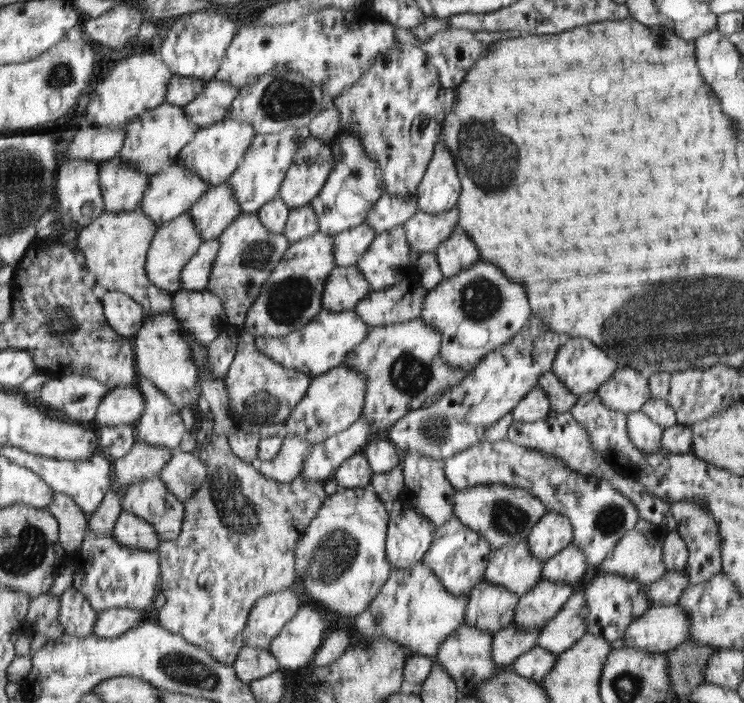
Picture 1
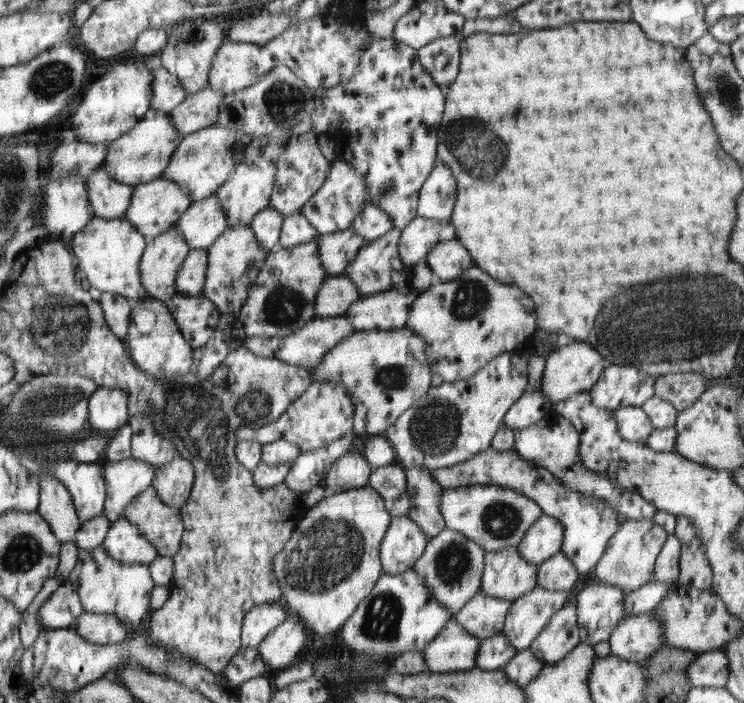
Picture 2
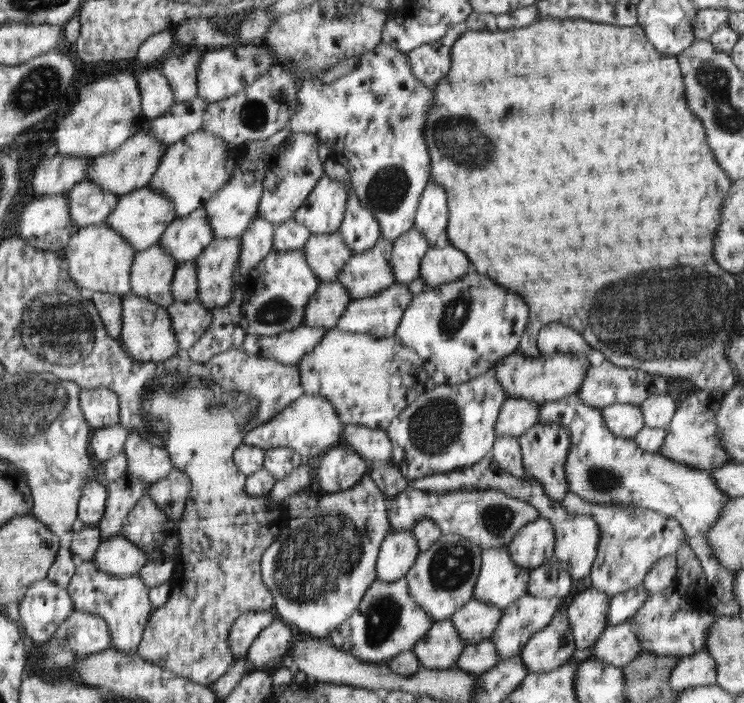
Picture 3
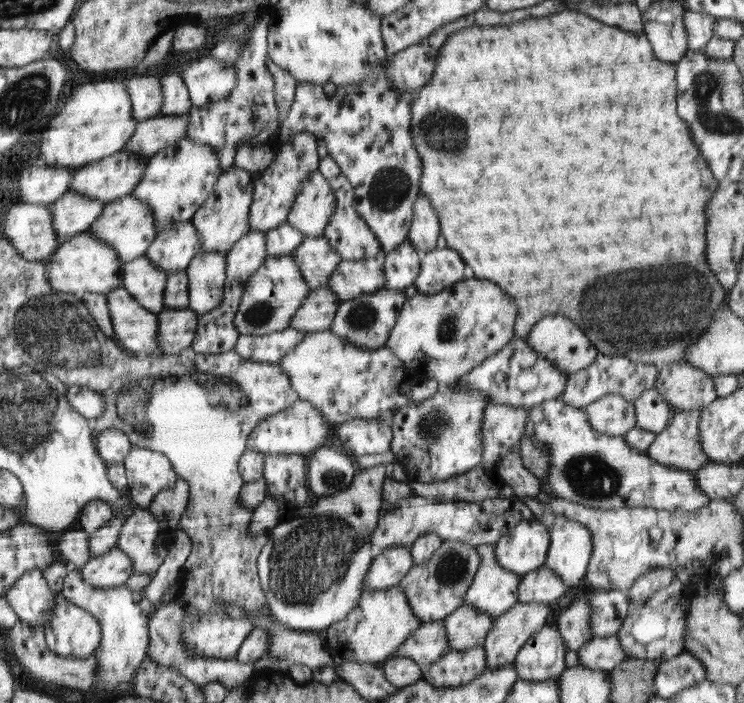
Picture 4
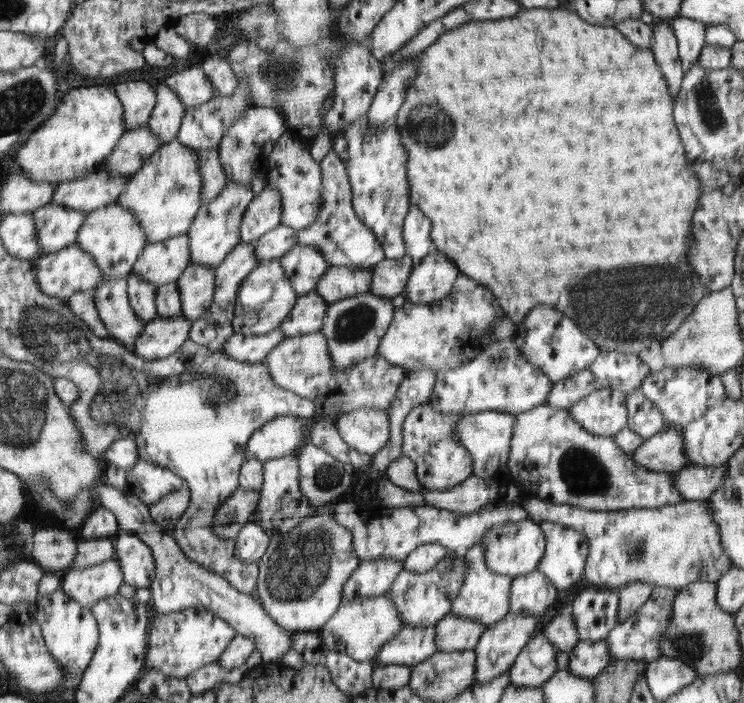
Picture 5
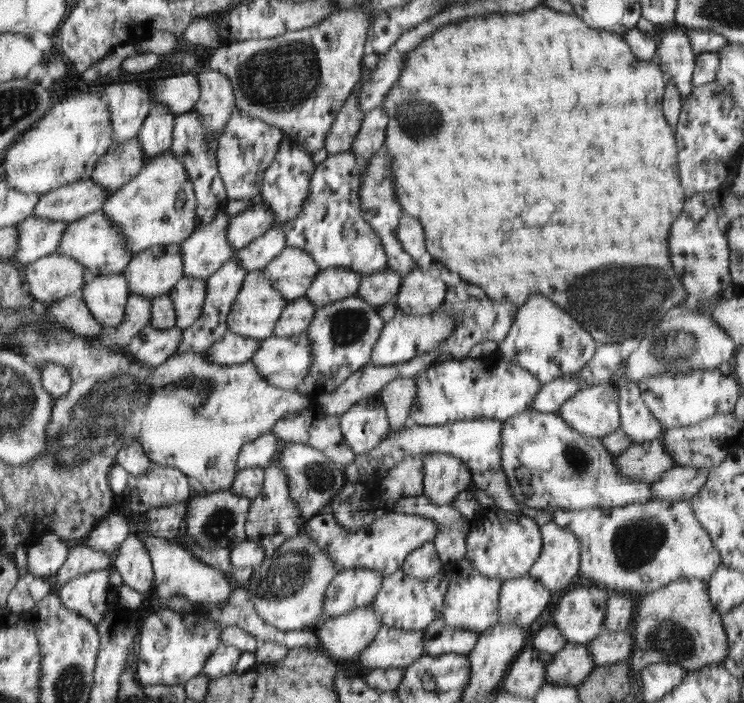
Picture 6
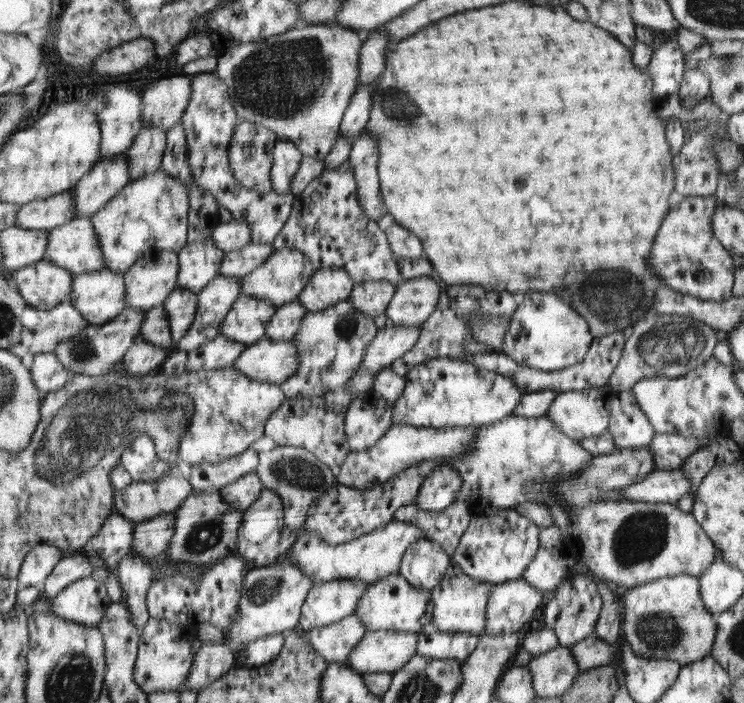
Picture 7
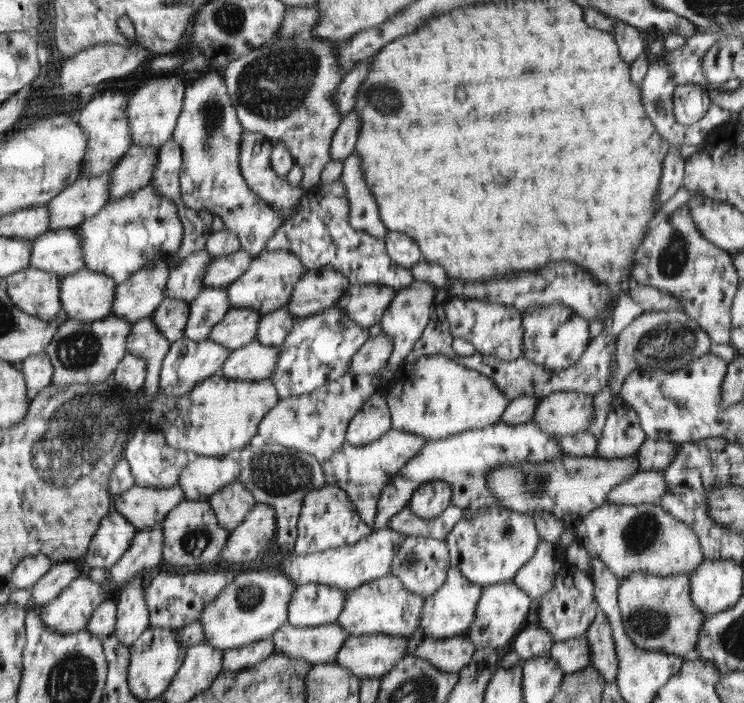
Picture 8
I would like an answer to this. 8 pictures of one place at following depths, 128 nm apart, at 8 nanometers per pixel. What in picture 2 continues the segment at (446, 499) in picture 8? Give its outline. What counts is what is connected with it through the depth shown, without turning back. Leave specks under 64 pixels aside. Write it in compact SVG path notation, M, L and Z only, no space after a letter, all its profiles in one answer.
M530 339L518 345L511 354L498 354L483 368L475 372L465 381L442 383L431 387L417 402L408 409L394 424L386 429L383 434L396 451L395 463L400 464L405 470L412 467L428 467L431 471L457 465L492 447L497 430L504 424L505 414L529 389L529 360L533 354L543 355L546 359L552 353L550 343L540 344Z

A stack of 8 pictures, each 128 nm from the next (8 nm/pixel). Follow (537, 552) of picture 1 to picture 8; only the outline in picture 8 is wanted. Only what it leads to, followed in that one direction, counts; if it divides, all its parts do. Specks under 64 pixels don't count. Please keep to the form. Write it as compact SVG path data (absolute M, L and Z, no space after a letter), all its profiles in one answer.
M499 506L466 510L445 539L451 566L480 586L507 583L535 556L542 541L532 516Z

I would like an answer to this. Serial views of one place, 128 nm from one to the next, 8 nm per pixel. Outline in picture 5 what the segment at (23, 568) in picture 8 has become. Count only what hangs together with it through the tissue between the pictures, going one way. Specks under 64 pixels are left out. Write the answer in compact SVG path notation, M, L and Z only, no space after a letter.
M46 525L34 530L30 560L44 571L66 572L77 557L79 536L72 531Z

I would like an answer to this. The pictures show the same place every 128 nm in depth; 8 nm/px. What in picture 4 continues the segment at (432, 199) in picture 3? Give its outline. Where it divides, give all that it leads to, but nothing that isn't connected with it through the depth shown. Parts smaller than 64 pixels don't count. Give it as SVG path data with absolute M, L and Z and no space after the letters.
M421 196L414 202L413 210L408 240L423 255L436 247L437 239L441 235L440 218L437 218L437 212L432 208L430 200Z

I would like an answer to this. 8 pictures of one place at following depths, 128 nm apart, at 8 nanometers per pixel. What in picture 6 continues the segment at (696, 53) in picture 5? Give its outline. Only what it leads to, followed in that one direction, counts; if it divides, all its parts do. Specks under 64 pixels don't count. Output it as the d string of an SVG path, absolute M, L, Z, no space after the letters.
M676 24L674 30L668 30L661 39L657 39L656 60L666 78L666 82L672 81L679 88L682 100L687 97L687 94L693 87L692 77L697 57L697 54L694 52L694 49L690 44L687 31L688 28Z

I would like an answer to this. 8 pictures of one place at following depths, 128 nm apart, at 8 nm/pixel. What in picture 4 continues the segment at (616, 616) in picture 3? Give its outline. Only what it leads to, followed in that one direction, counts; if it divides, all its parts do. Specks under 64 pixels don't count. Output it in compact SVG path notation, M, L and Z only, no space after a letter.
M594 590L587 599L589 600L589 605L593 608L593 612L591 612L591 630L593 637L606 638L616 635L631 607L631 600L628 598L626 591Z

